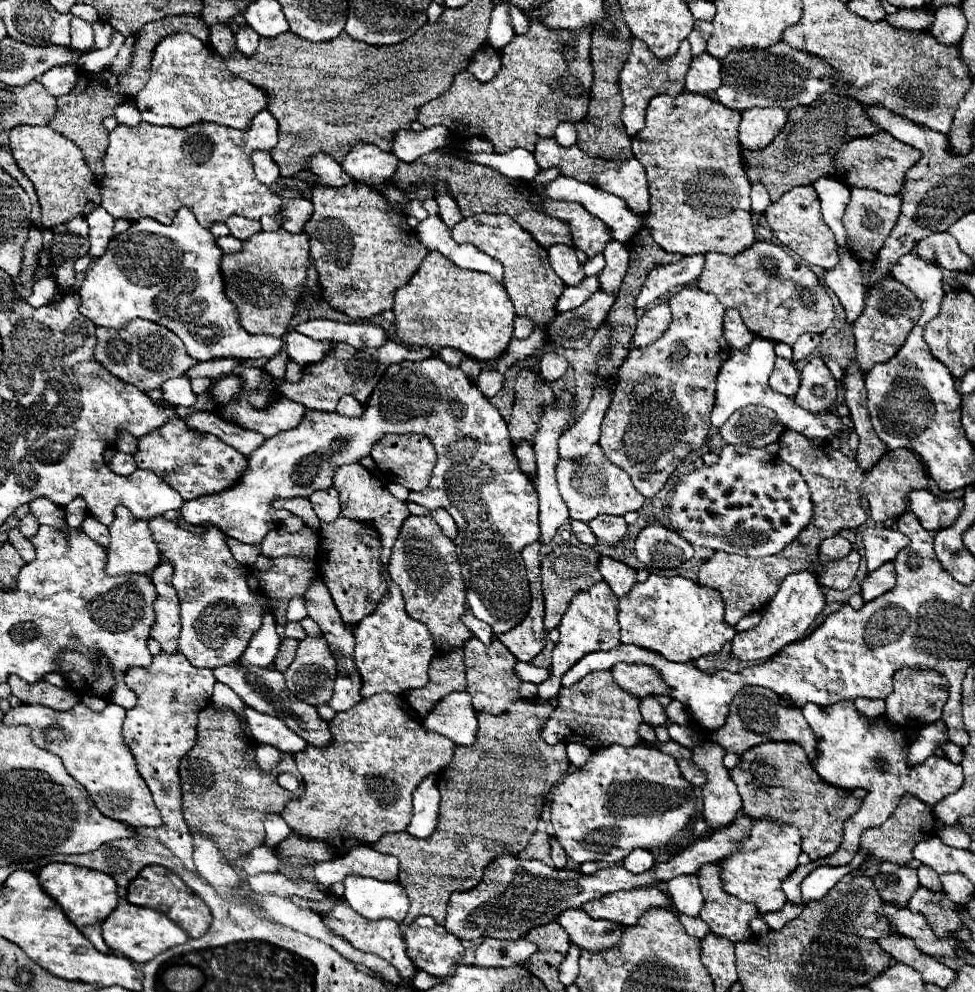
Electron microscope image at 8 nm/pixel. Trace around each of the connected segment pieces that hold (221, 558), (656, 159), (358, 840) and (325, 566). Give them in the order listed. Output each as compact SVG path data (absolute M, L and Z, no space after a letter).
M154 517L150 521L150 529L154 533L154 539L158 543L158 549L166 555L166 559L174 565L174 577L172 577L172 585L178 593L180 599L180 619L182 619L182 631L178 637L178 651L182 655L186 655L186 659L194 665L194 667L206 667L206 669L216 669L222 665L230 665L236 663L240 659L240 655L244 653L250 637L254 635L254 631L262 625L262 609L272 611L272 607L276 605L276 601L260 595L254 597L254 593L248 589L246 585L246 577L250 573L248 567L240 565L238 561L234 561L224 535L218 527L208 525L208 531L202 535L194 535L186 529L180 529L176 525L176 521L166 521L164 517Z
M680 93L676 97L670 95L656 95L646 111L646 127L632 139L632 151L634 157L644 165L646 169L646 177L648 177L648 193L650 193L650 211L642 221L642 227L648 229L648 233L652 235L652 239L666 251L670 253L680 253L680 255L706 255L710 251L716 253L724 253L724 255L738 255L740 251L748 249L754 241L754 227L750 221L750 181L746 177L744 171L744 161L740 157L740 149L738 149L738 123L740 123L740 111L732 111L724 105L718 105L718 101L708 99L706 95L698 95L698 93Z
M390 693L336 713L330 729L330 747L306 745L304 753L294 755L304 779L304 793L288 801L280 815L294 833L326 841L336 855L344 855L356 845L374 845L386 833L404 831L412 819L414 789L430 773L440 773L456 749L448 737L424 729L404 697Z
M338 517L332 523L322 523L320 529L320 547L318 547L318 569L320 575L336 603L336 609L340 611L346 625L354 627L370 615L378 601L386 595L386 581L382 575L380 565L380 541L376 537L376 531L364 523L350 521L346 517Z

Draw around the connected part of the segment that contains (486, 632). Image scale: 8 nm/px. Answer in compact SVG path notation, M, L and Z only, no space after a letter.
M466 611L464 615L462 615L462 623L482 641L482 643L486 643L486 645L490 645L490 641L492 641L492 627L488 627L488 623L484 623L484 621L480 621L480 619L476 619L470 611Z

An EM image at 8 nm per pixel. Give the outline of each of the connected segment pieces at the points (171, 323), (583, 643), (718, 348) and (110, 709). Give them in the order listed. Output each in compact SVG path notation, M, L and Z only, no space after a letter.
M180 207L170 225L162 225L154 219L140 219L132 223L128 231L116 235L110 241L108 251L88 269L86 279L78 287L80 313L88 317L94 325L112 329L122 329L136 317L160 323L182 339L182 343L186 345L186 353L196 361L226 357L238 361L272 359L286 341L272 335L250 335L240 327L236 307L224 297L220 259L222 249L216 245L212 233L196 221L194 213L188 207Z
M600 581L592 589L578 593L570 605L568 611L562 617L562 623L558 627L560 631L560 641L556 643L552 651L552 677L544 681L538 687L538 699L552 699L560 691L560 679L562 675L578 663L584 655L592 651L610 651L612 647L620 645L620 627L618 627L618 597L612 593L608 583Z
M686 285L670 297L668 305L672 311L672 323L668 325L664 335L644 349L632 349L618 369L616 393L612 405L606 411L602 435L598 441L604 455L614 465L622 467L630 475L634 487L650 499L670 481L678 465L706 443L706 435L710 429L710 411L714 407L716 375L722 361L730 357L728 343L722 335L724 307L714 295Z
M78 703L68 711L56 711L44 705L18 705L4 713L2 723L30 725L34 743L62 759L66 771L86 787L100 813L132 827L158 827L162 825L160 811L136 769L132 753L122 743L124 717L126 709L114 703L108 703L100 713L92 711L84 703Z

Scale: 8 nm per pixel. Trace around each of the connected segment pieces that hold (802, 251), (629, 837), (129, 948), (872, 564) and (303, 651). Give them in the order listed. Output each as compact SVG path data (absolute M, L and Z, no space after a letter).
M800 185L790 189L786 195L782 195L776 203L772 203L766 209L764 221L784 247L792 249L810 265L818 265L824 269L834 269L834 265L838 265L838 243L834 239L834 233L822 219L820 201L812 185Z
M610 745L604 749L596 749L584 767L576 769L568 775L562 783L556 785L552 795L552 827L554 839L564 849L566 857L574 859L576 863L598 861L614 865L622 861L632 849L664 849L674 835L678 835L694 815L694 787L680 775L680 769L672 757L666 753L636 745L636 747L622 747Z
M120 903L116 911L102 923L102 933L110 949L120 951L124 957L128 957L134 963L146 963L156 955L160 955L162 951L186 943L190 939L186 931L174 921L170 921L164 913L154 911L150 907L136 907L132 903Z
M884 525L876 527L866 527L862 533L864 539L864 549L866 549L866 561L868 561L868 571L878 569L880 565L892 561L900 549L908 547L908 537L900 533L898 529L890 529Z
M324 637L302 639L284 677L292 695L310 705L328 703L332 699L332 687L336 679L336 661Z

